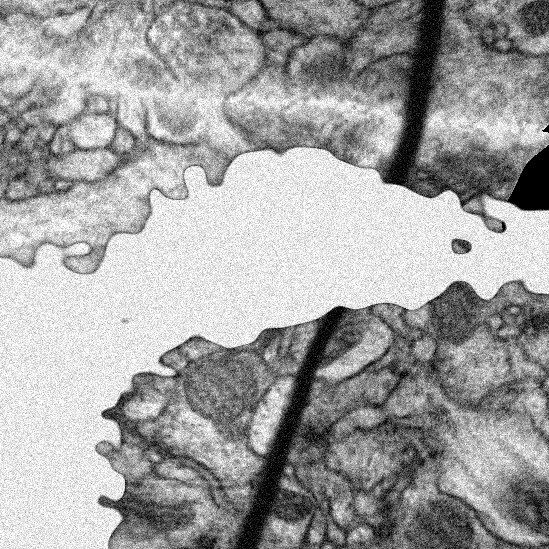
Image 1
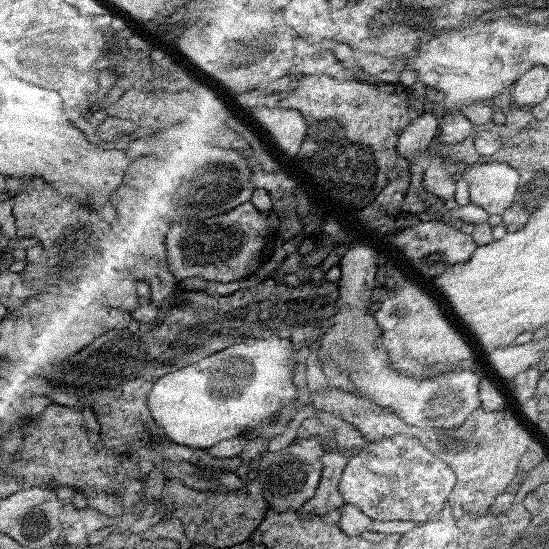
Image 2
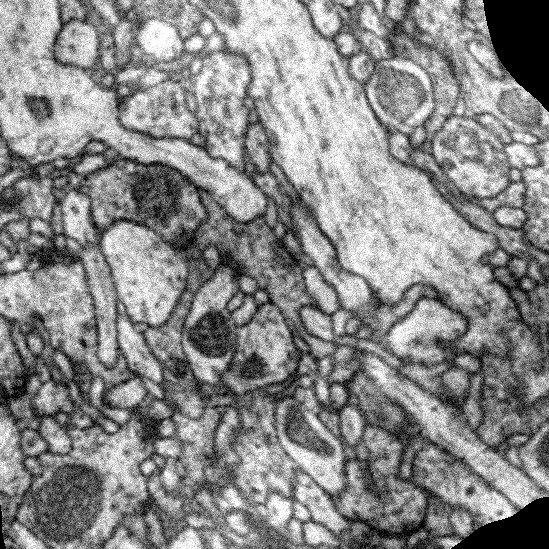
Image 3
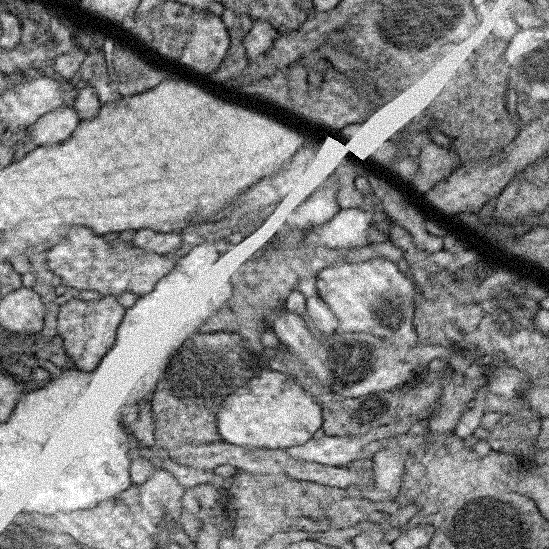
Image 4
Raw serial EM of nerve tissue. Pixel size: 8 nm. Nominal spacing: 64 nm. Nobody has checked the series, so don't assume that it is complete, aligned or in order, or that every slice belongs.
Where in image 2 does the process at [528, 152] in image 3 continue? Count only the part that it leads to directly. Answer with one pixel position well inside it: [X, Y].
[352, 521]

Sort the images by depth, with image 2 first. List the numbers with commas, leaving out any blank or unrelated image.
2, 1, 4, 3

